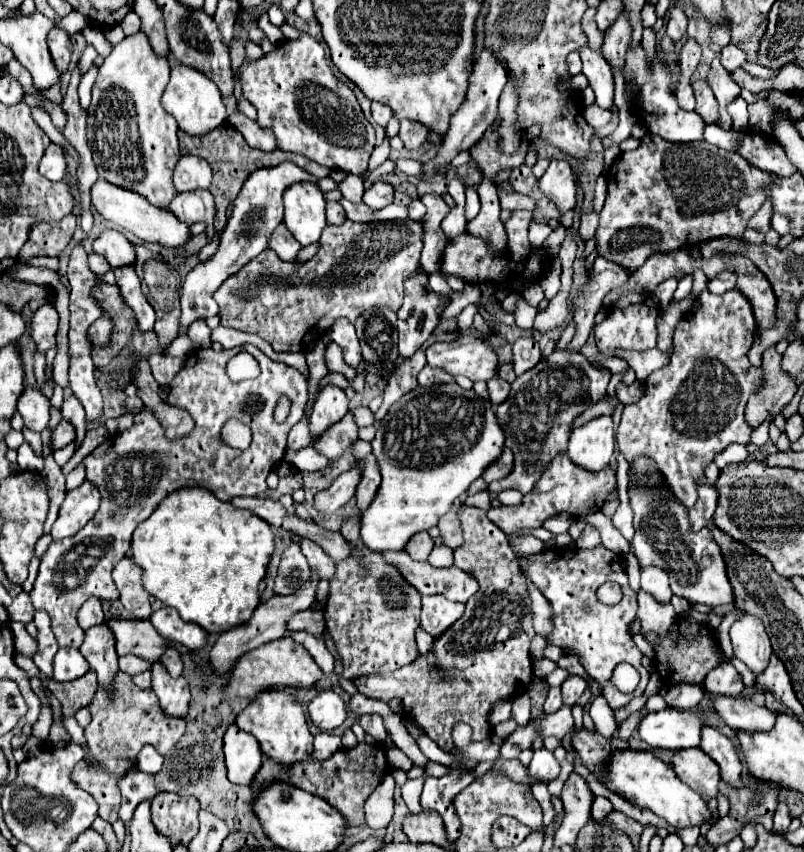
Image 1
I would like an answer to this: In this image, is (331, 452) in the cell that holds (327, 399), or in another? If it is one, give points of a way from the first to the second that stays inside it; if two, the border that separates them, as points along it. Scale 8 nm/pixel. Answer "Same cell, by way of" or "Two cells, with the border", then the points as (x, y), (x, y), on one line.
Two cells, with the border (313, 443), (318, 438), (321, 438), (322, 434), (326, 433), (326, 430), (331, 429), (333, 425), (340, 422), (349, 411)

